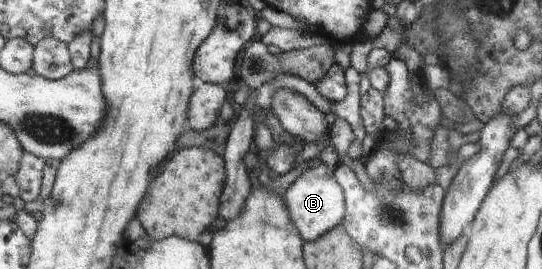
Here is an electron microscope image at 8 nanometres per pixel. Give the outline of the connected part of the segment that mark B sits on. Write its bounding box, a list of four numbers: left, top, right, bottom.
[283,162,344,243]

